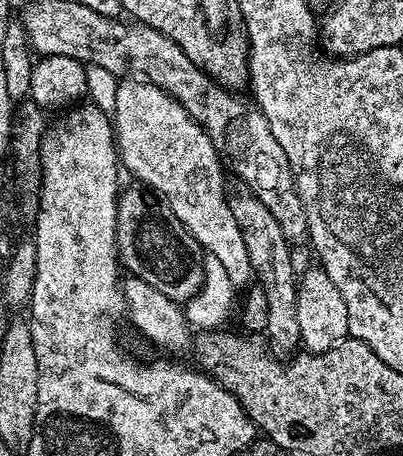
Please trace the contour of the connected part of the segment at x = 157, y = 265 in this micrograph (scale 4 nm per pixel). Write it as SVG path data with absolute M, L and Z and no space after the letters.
M134 186L119 196L115 230L119 262L131 270L128 272L134 278L157 289L157 293L165 293L174 303L186 304L203 287L204 249L155 191Z

